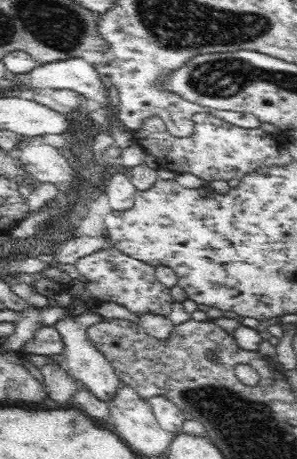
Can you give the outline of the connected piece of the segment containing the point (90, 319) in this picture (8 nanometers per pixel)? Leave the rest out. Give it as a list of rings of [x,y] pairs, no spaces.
[[[89,311],[83,315],[68,313],[68,316],[65,319],[61,319],[54,327],[60,333],[63,342],[62,355],[64,358],[61,363],[63,368],[67,370],[67,373],[71,377],[76,379],[79,385],[87,386],[97,397],[109,401],[114,397],[121,381],[112,367],[111,361],[99,350],[99,346],[95,346],[95,342],[87,337],[90,327],[103,320],[99,315],[95,315]]]

